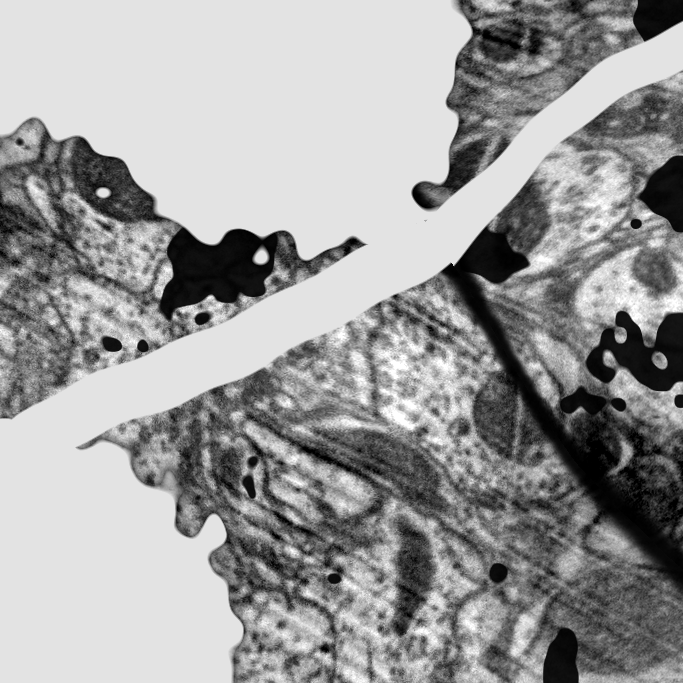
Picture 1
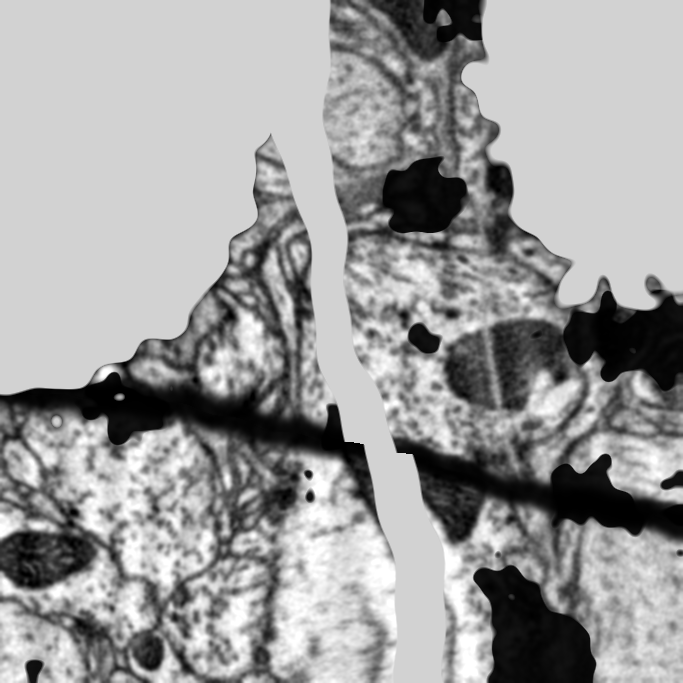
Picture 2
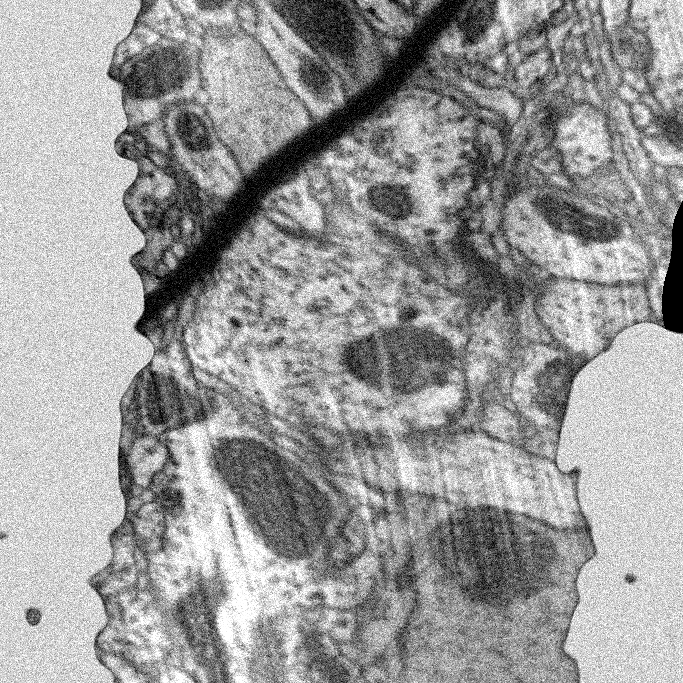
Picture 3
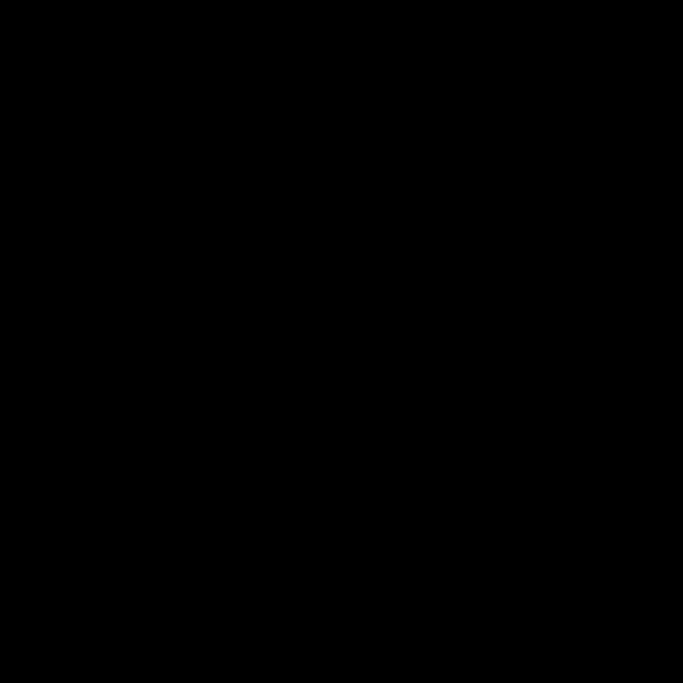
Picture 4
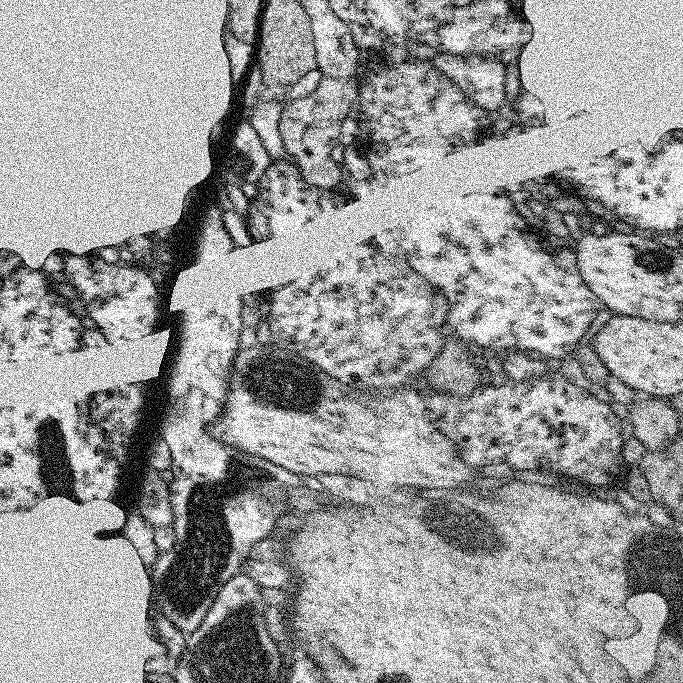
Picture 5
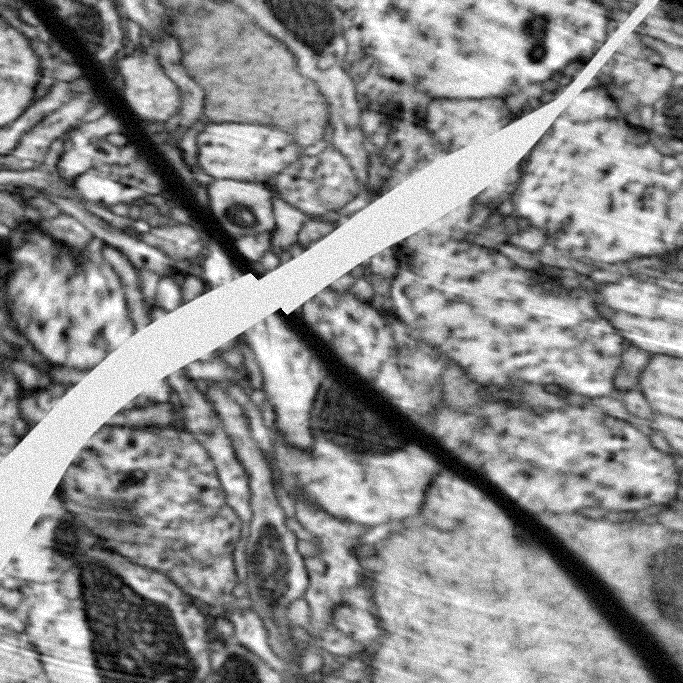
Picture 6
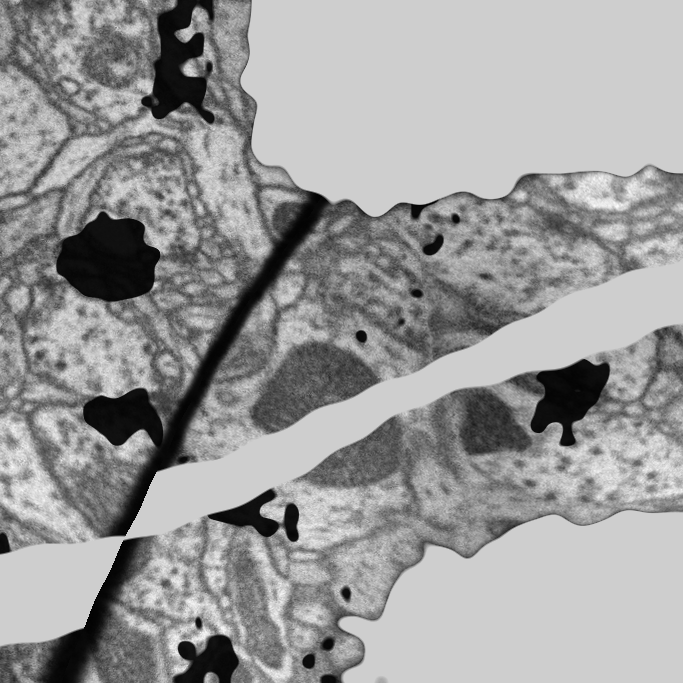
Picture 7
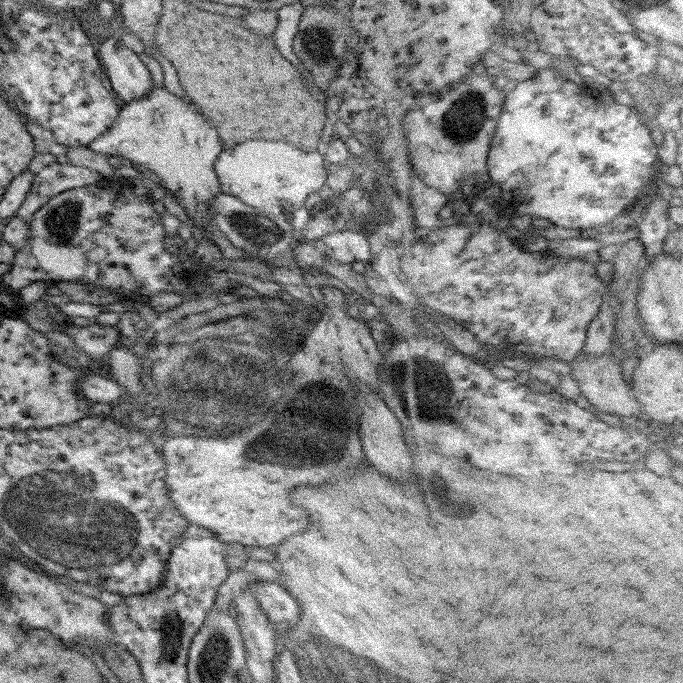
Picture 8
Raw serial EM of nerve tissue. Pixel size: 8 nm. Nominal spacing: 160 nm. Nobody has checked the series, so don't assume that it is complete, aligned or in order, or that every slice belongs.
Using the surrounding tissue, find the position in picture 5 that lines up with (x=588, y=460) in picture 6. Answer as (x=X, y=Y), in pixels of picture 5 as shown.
(x=541, y=423)

